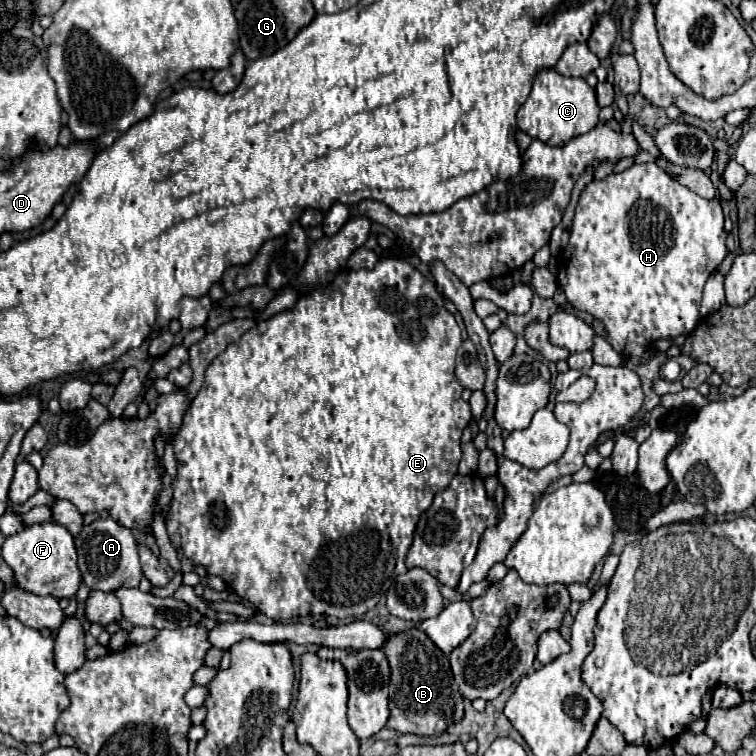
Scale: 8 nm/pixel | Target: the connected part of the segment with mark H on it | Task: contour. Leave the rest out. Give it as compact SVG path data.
M655 163L633 165L619 175L591 181L585 187L571 223L569 245L559 259L557 281L577 311L585 311L605 325L605 339L625 361L643 365L651 361L649 353L657 339L689 335L699 325L701 291L711 271L727 255L725 239L723 211L717 197L699 197Z

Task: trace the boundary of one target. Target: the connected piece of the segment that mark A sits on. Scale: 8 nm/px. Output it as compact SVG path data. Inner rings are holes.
M97 519L83 527L77 537L77 555L79 555L79 569L83 575L83 583L89 589L99 591L115 591L121 585L137 587L143 573L137 555L137 541L131 529L119 525L113 519Z

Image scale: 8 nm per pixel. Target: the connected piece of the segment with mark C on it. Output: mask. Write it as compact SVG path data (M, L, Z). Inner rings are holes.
M553 67L539 69L533 77L531 95L517 113L519 129L529 133L533 139L541 139L549 145L563 145L569 137L577 133L587 133L599 121L599 105L595 99L595 89L587 85L583 77L565 77Z

